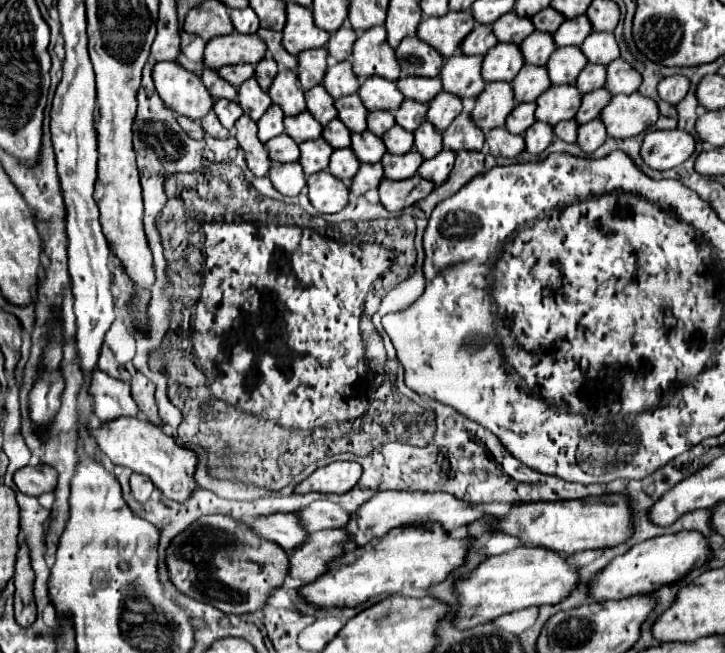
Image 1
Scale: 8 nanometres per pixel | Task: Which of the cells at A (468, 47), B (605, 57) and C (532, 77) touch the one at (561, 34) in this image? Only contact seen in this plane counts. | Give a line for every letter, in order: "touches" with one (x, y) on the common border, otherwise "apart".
A: apart
B: touches (585, 38)
C: apart

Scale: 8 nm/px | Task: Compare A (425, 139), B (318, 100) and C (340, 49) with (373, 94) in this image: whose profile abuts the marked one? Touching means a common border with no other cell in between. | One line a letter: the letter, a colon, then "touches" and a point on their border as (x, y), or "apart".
A: apart
B: apart
C: apart

